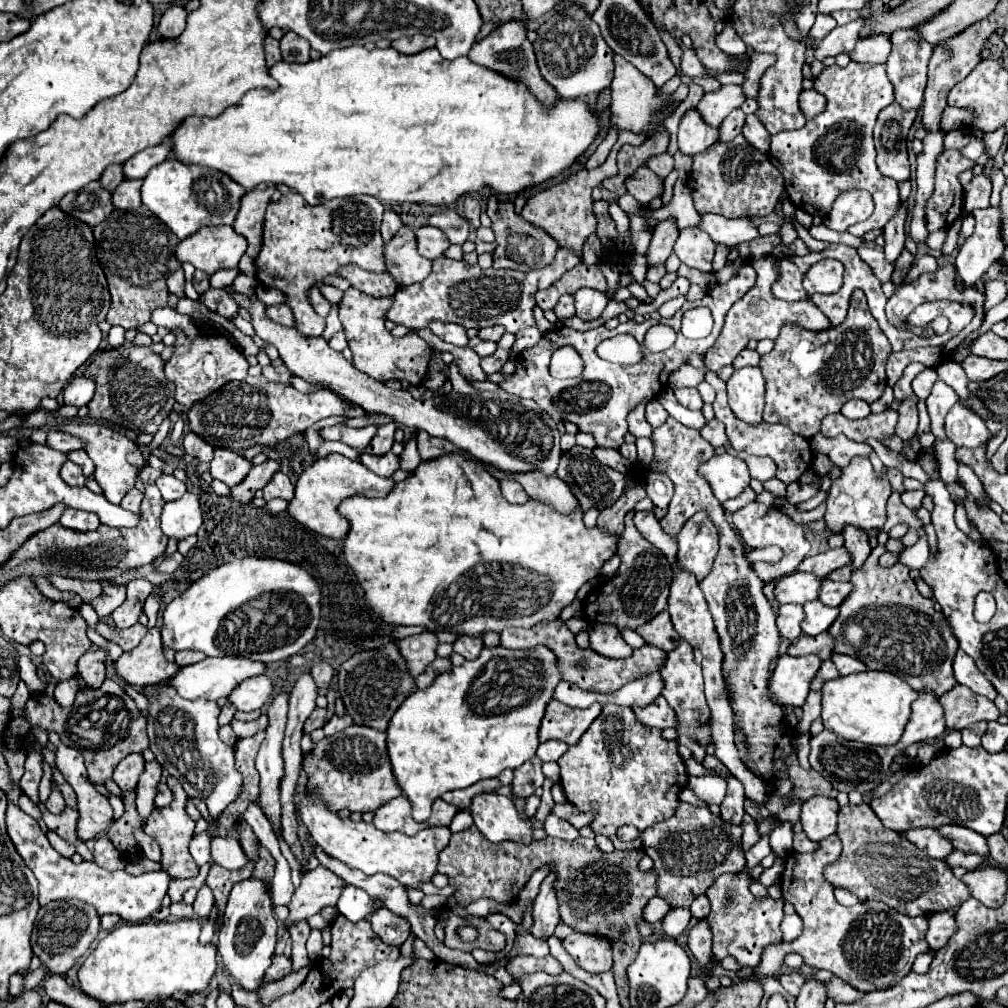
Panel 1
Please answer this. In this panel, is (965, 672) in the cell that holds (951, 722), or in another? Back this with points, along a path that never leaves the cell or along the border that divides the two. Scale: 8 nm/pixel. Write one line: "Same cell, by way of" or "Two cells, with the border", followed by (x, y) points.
Two cells, with the border (957, 683), (963, 684), (976, 694), (981, 694), (994, 701)

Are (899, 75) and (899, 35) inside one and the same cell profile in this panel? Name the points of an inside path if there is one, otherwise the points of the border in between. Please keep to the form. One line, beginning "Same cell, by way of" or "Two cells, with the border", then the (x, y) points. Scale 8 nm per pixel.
Same cell, by way of (896, 65)

